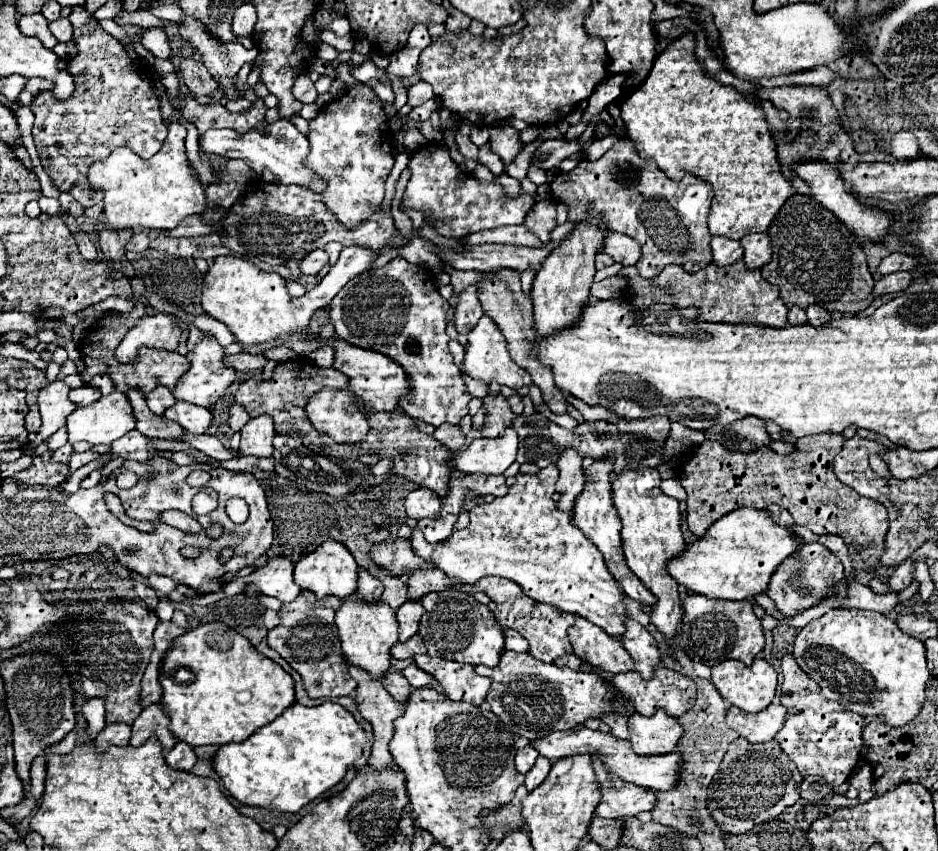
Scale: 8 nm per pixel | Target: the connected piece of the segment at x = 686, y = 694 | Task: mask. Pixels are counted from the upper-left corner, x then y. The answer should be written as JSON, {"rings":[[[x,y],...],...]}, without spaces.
{"rings":[[[658,666],[654,670],[652,680],[644,680],[638,672],[626,672],[626,674],[614,676],[612,684],[618,690],[622,690],[624,694],[628,694],[628,698],[632,698],[638,714],[642,714],[642,716],[654,716],[658,708],[664,708],[670,716],[678,718],[684,712],[688,712],[694,706],[694,700],[696,700],[696,684],[694,684],[694,680],[684,676],[684,674],[680,674],[680,672],[662,668],[662,666]]]}

